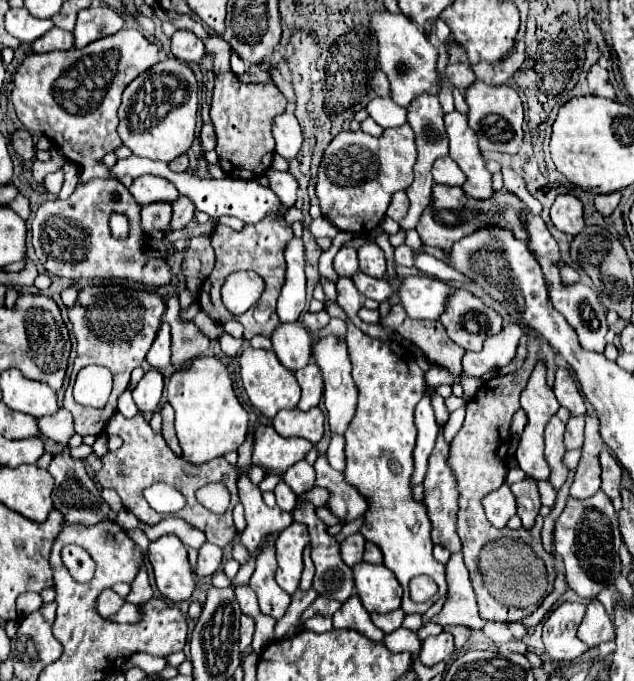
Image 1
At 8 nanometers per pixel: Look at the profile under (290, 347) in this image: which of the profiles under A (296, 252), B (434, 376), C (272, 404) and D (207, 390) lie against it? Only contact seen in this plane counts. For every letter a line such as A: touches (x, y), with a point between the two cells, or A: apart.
A: touches (288, 321)
B: apart
C: touches (280, 361)
D: apart

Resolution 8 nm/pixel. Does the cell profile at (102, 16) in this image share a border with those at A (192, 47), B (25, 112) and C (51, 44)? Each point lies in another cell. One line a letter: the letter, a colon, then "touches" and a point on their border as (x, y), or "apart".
A: apart
B: touches (99, 38)
C: touches (73, 39)

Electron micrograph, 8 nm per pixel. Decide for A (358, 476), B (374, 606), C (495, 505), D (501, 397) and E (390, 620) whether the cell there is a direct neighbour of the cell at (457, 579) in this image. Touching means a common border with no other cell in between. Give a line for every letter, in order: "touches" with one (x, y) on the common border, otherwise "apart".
A: touches (445, 579)
B: apart
C: apart
D: touches (473, 588)
E: apart

